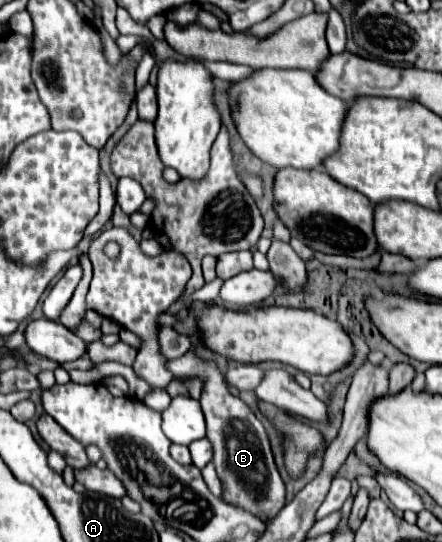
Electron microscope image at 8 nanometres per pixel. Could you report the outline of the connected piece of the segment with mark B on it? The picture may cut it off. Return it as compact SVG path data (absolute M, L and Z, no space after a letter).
M188 351L184 357L168 361L166 367L170 367L170 373L174 377L190 375L204 379L200 403L206 417L206 437L214 447L212 463L222 483L222 501L234 503L236 507L250 511L258 519L274 519L274 515L278 515L278 511L286 505L286 489L276 469L268 435L254 411L228 391L228 387L224 385L224 375L212 361L202 361L192 351Z

